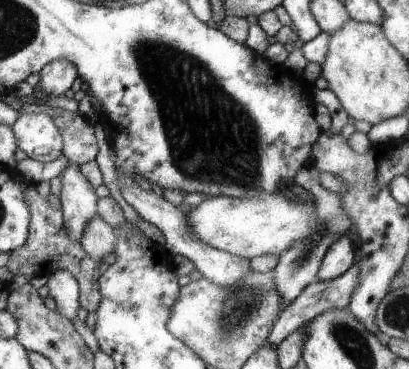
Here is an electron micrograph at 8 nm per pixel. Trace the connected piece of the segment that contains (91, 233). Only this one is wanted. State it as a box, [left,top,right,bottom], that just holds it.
[84,215,116,264]

